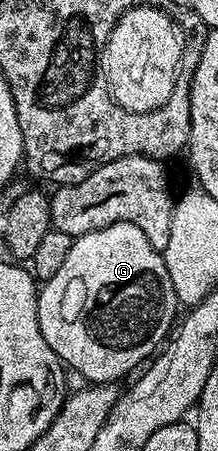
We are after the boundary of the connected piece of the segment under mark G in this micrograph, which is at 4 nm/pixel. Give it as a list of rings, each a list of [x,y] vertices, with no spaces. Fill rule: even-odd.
[[[116,222],[77,237],[60,270],[38,289],[38,321],[44,342],[52,346],[67,369],[75,368],[86,379],[83,381],[90,384],[113,384],[121,381],[121,376],[128,375],[137,364],[145,365],[171,335],[176,324],[174,311],[179,308],[165,255],[154,248],[144,230],[132,222]]]

